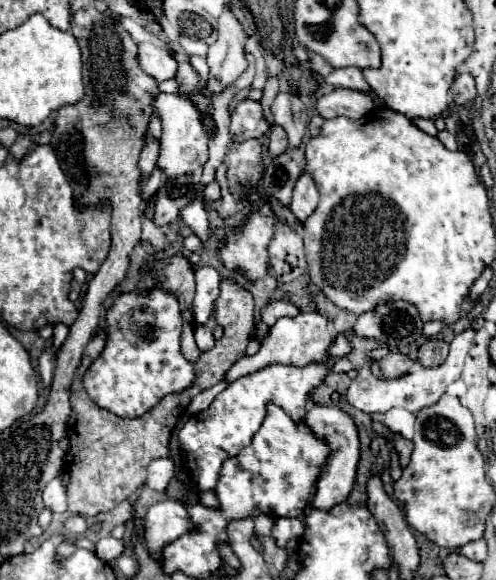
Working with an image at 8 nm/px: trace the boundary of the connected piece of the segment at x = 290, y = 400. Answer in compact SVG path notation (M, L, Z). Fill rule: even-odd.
M341 332L331 340L331 344L327 348L327 360L325 362L313 362L307 366L271 364L271 366L267 366L255 374L249 374L249 376L243 376L243 378L231 382L213 400L213 404L205 412L191 416L189 422L179 432L179 440L181 440L181 446L187 454L183 466L195 478L197 486L201 490L211 490L211 492L215 490L221 464L227 458L237 456L241 452L241 448L249 446L253 434L259 430L259 424L265 418L265 406L269 402L281 406L297 422L303 420L307 414L305 402L307 402L307 396L311 394L311 390L315 390L319 384L323 384L325 376L331 372L331 366L339 358L345 358L349 352L351 352L351 342L349 342L347 334Z

